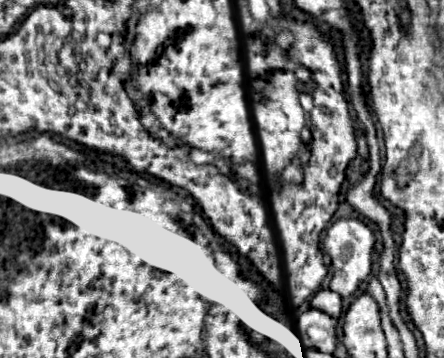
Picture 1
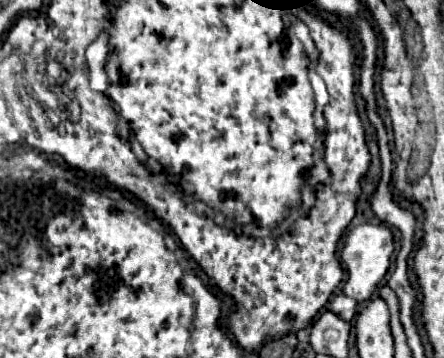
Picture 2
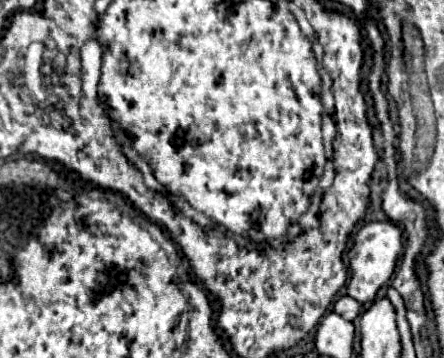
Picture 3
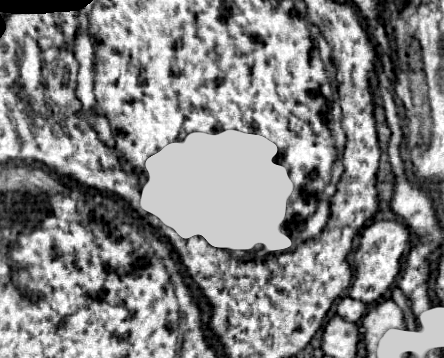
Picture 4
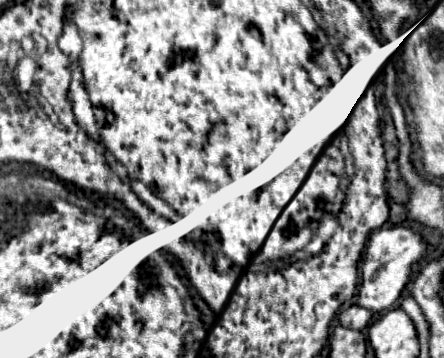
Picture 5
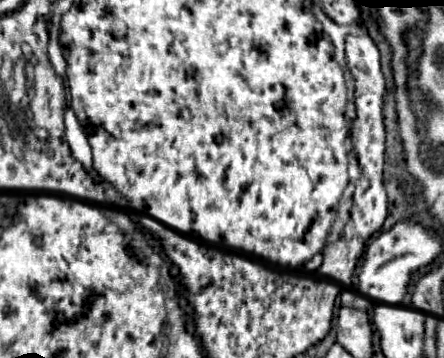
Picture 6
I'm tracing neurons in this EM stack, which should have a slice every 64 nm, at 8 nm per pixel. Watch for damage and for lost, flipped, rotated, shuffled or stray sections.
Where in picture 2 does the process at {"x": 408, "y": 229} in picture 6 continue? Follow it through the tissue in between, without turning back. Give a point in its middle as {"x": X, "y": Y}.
{"x": 367, "y": 252}

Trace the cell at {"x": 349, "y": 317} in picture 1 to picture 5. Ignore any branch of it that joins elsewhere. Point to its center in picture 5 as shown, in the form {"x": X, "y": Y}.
{"x": 393, "y": 339}

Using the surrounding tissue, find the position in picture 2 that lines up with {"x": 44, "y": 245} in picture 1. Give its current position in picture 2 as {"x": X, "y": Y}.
{"x": 46, "y": 232}

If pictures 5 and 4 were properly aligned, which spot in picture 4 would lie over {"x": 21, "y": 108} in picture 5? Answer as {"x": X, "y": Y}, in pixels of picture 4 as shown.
{"x": 23, "y": 113}

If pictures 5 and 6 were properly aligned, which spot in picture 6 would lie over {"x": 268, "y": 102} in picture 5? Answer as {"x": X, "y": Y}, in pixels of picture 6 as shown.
{"x": 267, "y": 112}

